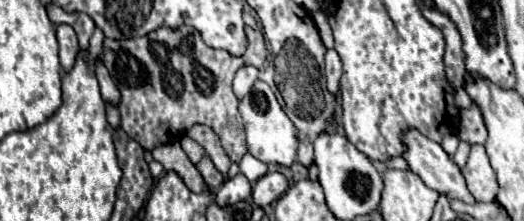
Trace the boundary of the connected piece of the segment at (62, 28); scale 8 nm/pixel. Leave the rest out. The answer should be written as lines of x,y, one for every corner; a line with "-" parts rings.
59,25
57,27
57,41
59,41
59,59
61,67
65,73
69,73
75,65
79,45
77,45
77,35
69,25

